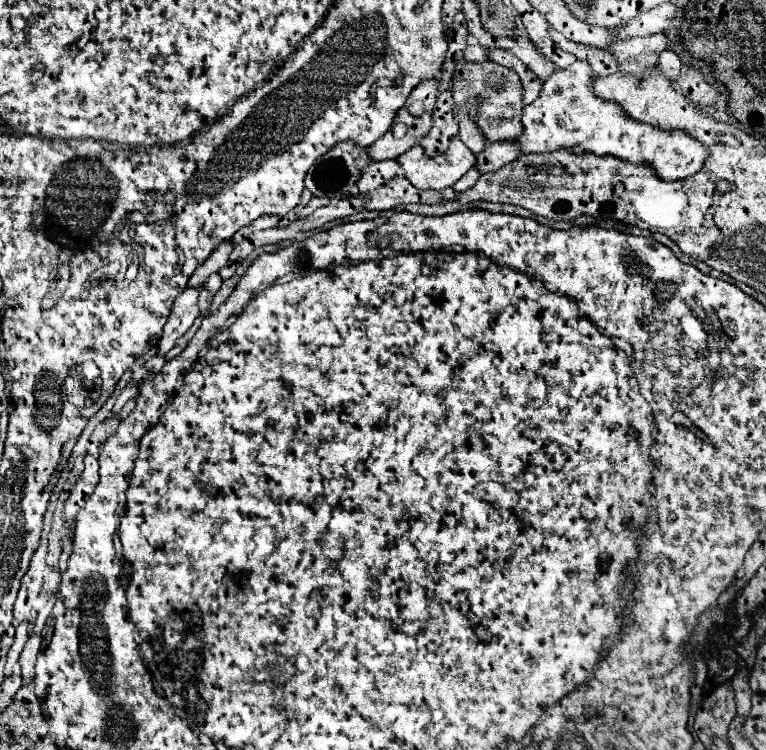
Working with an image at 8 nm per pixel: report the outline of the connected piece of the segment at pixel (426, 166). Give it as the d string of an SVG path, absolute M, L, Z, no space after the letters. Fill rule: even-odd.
M460 140L460 146L449 146L449 152L447 154L440 154L439 158L426 157L422 153L422 147L416 145L410 151L406 151L404 155L400 155L398 163L404 169L406 179L416 189L438 189L440 191L440 189L446 189L446 187L454 185L464 173L470 171L476 163L476 156Z

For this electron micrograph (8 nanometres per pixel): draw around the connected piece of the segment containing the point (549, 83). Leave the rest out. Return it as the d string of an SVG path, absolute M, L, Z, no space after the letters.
M576 61L568 69L554 71L548 79L544 79L538 99L522 111L524 131L514 139L520 147L520 155L558 149L568 149L576 155L612 155L628 163L648 163L658 179L664 181L690 177L702 167L708 155L702 143L682 131L658 131L652 125L628 119L614 101L598 99L590 83L592 75L586 61Z

